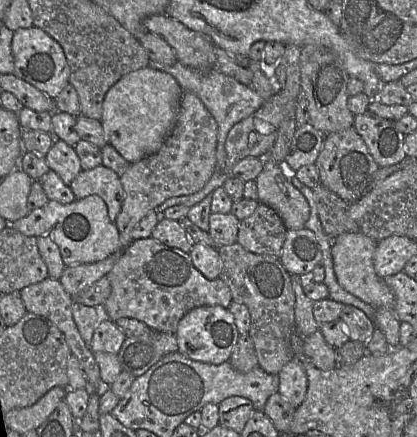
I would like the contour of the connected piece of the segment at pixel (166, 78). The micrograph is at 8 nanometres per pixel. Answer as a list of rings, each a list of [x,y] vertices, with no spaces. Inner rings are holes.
[[[141,68],[123,76],[106,93],[100,120],[108,144],[128,162],[135,163],[156,153],[172,131],[183,89],[171,75]]]

